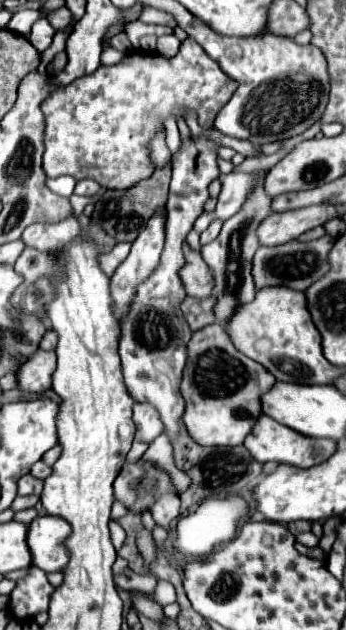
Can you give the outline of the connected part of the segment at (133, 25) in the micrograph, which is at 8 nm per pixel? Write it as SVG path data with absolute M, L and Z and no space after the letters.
M139 20L129 22L129 24L125 26L125 32L127 32L127 36L129 36L129 40L131 40L131 44L133 44L135 48L137 48L137 42L139 42L139 38L141 38L141 36L147 36L147 34L155 34L155 36L173 34L173 30L171 30L171 28L167 28L167 26L143 24L143 22L139 22Z

